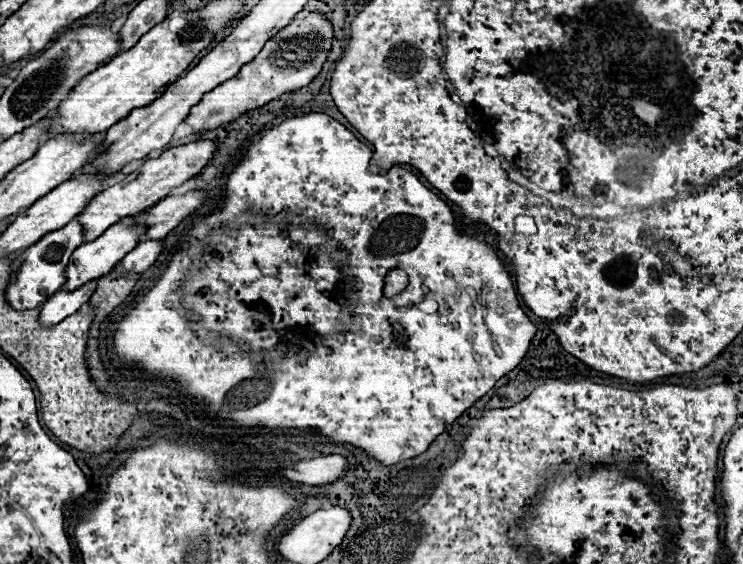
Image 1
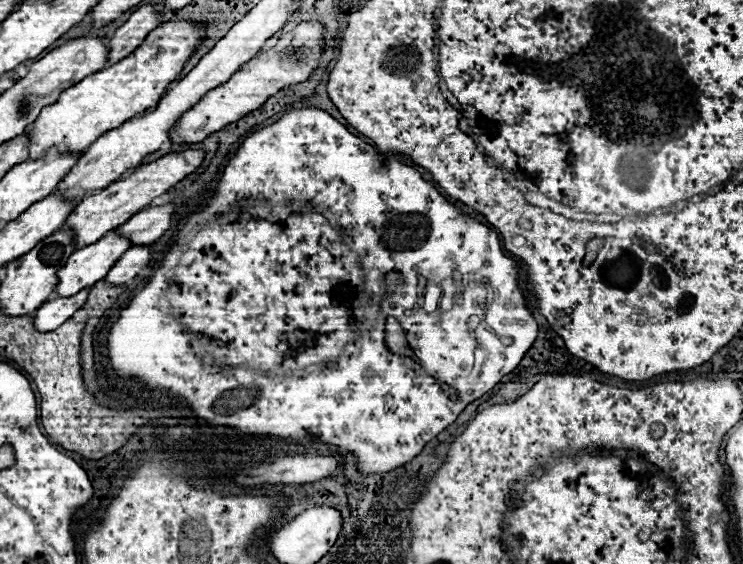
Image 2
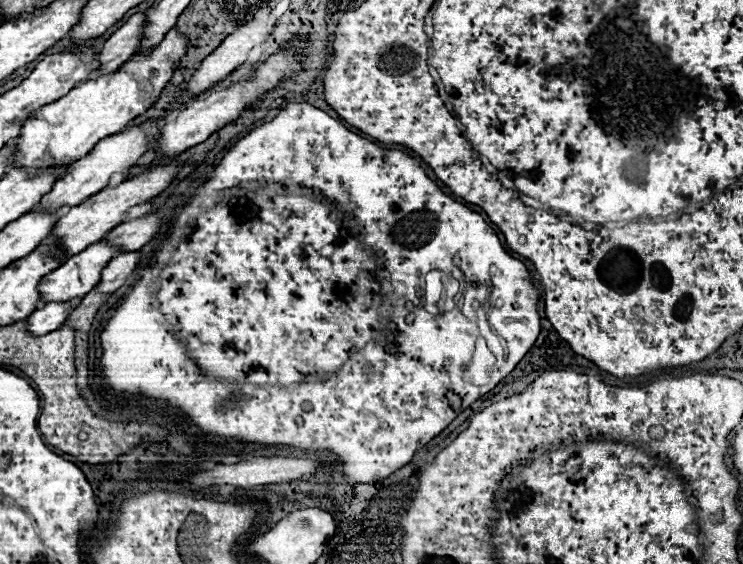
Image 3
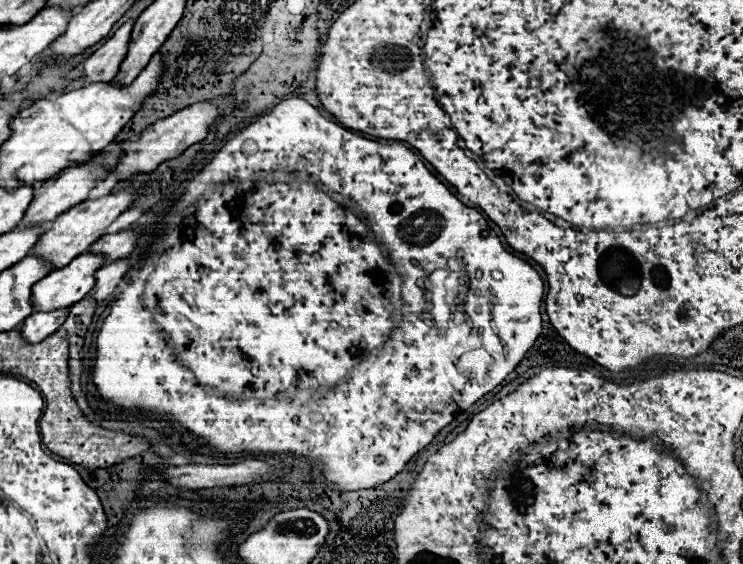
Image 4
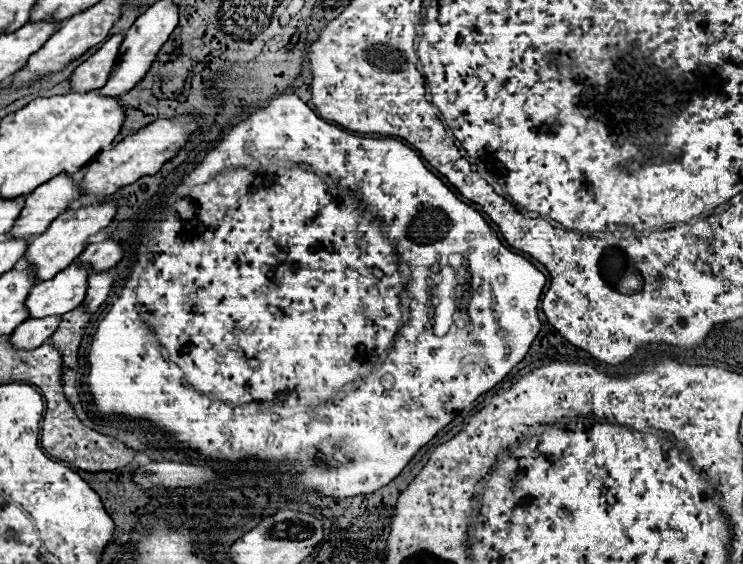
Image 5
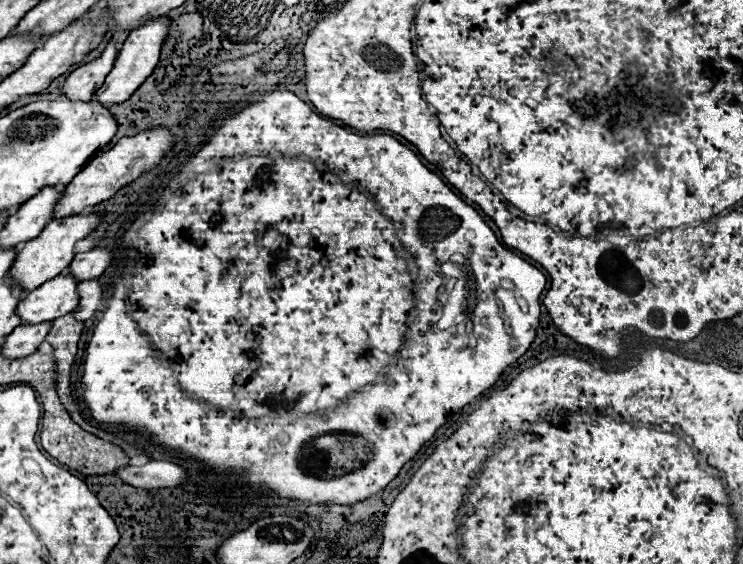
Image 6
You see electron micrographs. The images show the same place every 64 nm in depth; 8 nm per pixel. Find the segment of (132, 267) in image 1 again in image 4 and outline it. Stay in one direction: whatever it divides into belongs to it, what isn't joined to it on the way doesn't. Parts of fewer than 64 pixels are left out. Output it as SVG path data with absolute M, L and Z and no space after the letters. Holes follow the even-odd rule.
M120 258L120 260L114 260L114 262L102 266L96 272L96 286L90 290L90 296L94 296L98 302L104 300L108 294L112 294L116 290L116 286L120 284L120 280L128 272L128 268L130 268L128 258Z

